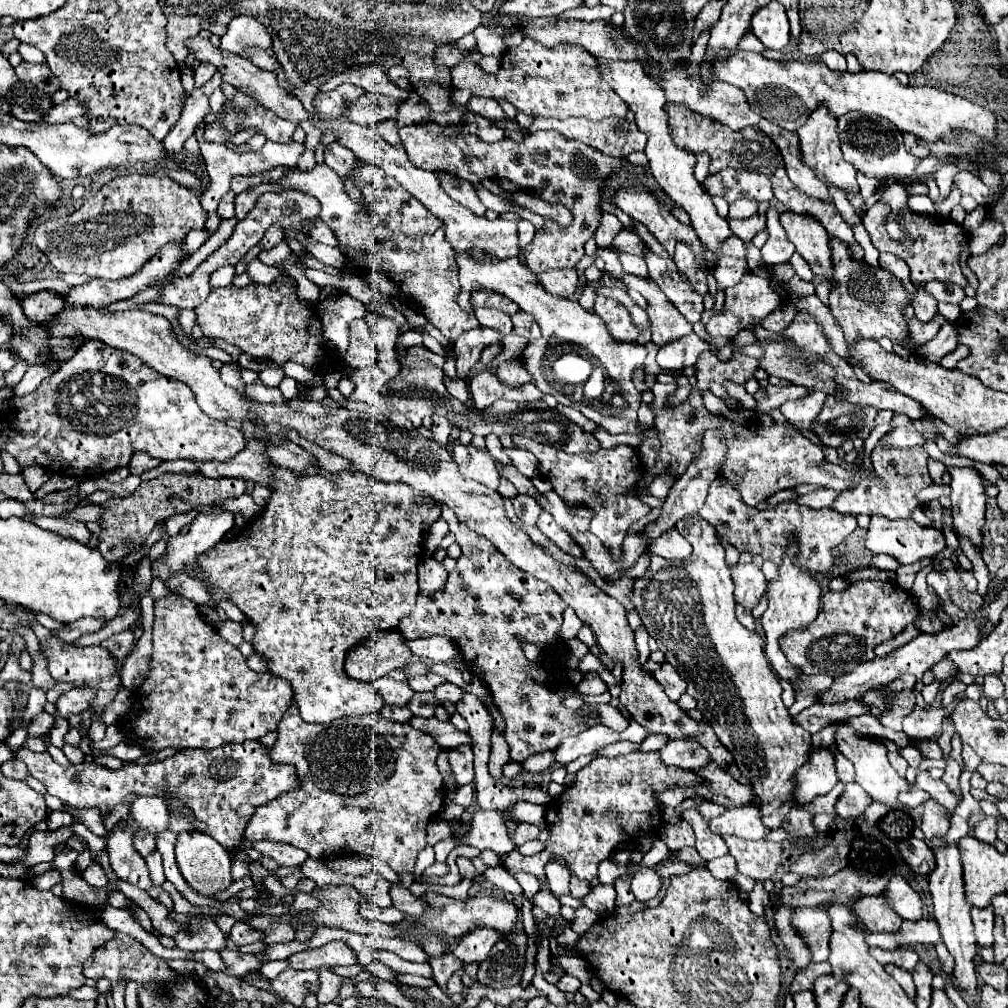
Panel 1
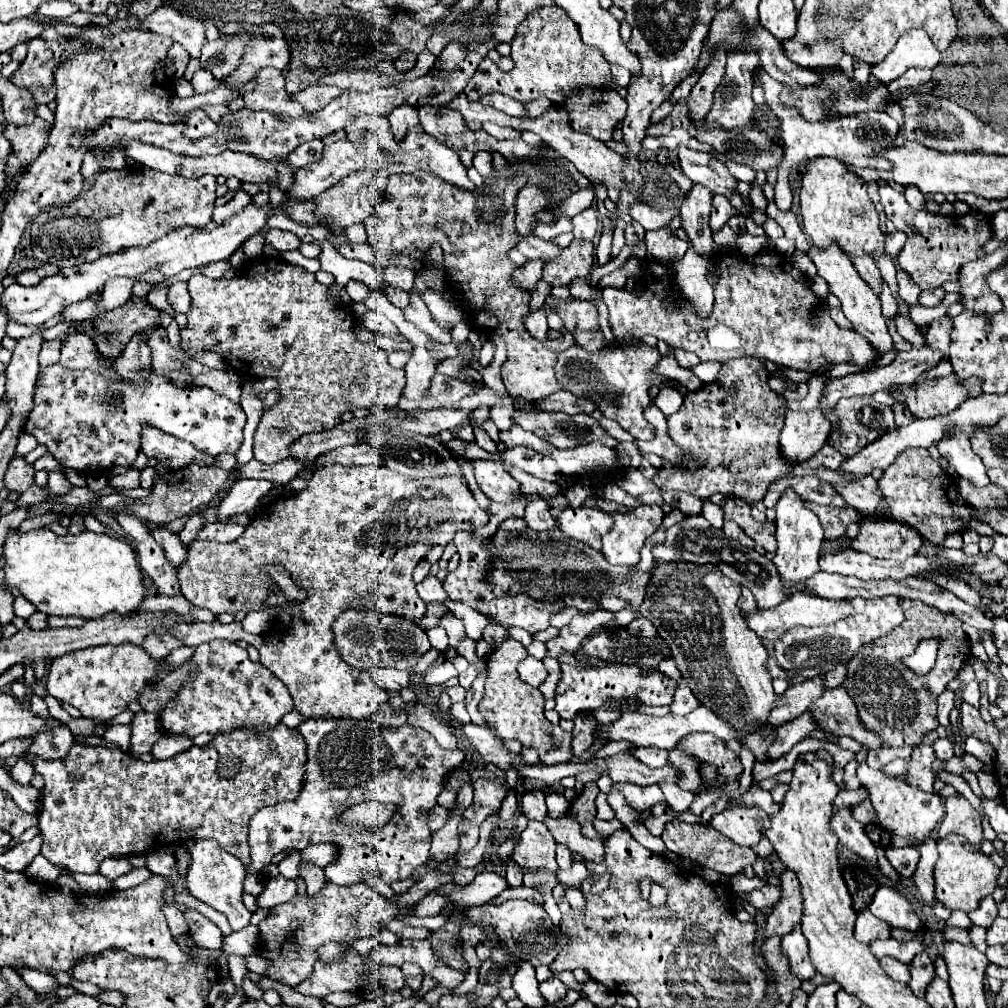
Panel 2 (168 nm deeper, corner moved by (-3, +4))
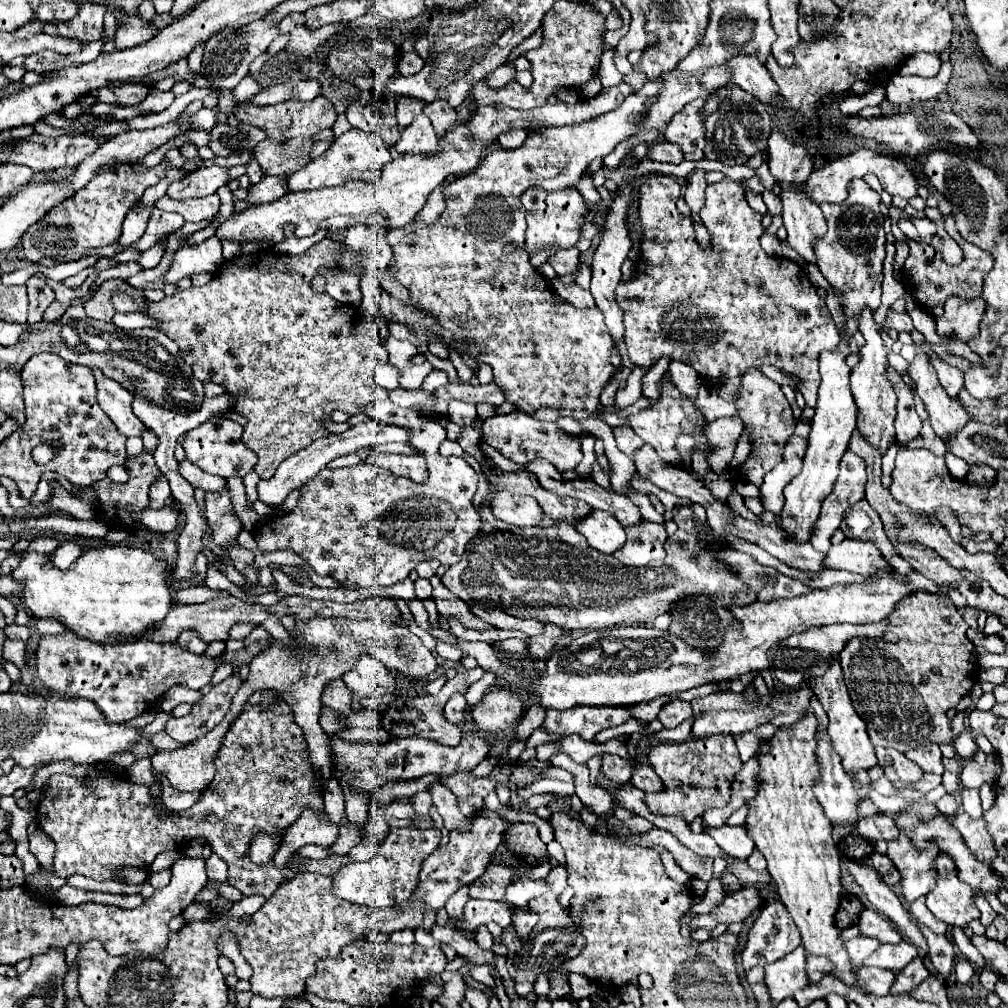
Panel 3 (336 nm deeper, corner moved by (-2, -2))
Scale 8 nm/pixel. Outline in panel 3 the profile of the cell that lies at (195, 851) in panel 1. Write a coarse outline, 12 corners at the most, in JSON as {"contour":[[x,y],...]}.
{"contour":[[217,854],[207,858],[207,874],[227,882],[227,864]]}

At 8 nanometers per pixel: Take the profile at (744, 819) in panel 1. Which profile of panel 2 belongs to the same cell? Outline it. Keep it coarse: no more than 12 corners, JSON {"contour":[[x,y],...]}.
{"contour":[[726,808],[712,826],[740,846],[754,846],[770,827],[760,808]]}

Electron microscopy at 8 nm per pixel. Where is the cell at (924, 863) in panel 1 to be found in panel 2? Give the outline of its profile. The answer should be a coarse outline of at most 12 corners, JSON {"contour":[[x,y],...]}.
{"contour":[[888,848],[886,856],[900,876],[916,872],[918,850]]}

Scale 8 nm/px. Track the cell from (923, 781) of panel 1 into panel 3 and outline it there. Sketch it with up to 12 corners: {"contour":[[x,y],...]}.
{"contour":[[877,748],[891,782],[917,782],[923,770],[891,748]]}

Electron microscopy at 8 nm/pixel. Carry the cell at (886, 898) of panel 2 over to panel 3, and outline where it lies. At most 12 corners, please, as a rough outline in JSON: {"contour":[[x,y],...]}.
{"contour":[[863,910],[857,926],[861,936],[881,944],[903,940],[879,912]]}

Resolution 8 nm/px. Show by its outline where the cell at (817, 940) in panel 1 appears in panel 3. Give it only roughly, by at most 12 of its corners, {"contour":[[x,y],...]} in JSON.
{"contour":[[805,948],[765,968],[771,1004],[803,984]]}

